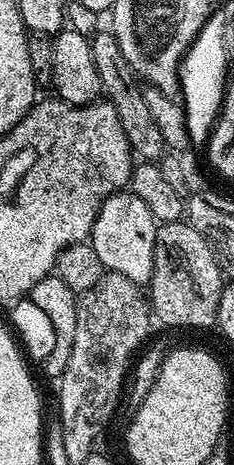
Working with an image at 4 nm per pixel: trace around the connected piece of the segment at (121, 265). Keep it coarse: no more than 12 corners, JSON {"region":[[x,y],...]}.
{"region":[[140,196],[102,202],[88,241],[109,273],[146,284],[158,227]]}

